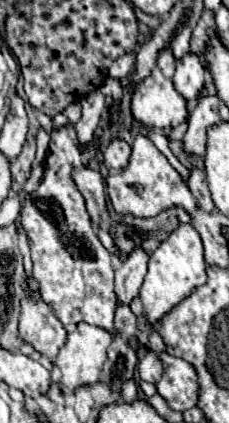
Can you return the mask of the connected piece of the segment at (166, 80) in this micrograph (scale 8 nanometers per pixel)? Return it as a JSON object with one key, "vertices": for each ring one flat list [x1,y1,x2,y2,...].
{"vertices":[[164,47,158,53,156,59,156,67,154,71,142,79,142,83,136,83,134,91,132,91,132,101,130,101,130,111,132,117,142,123,142,125,150,125,154,129,172,129,176,125,180,125,182,121,186,121,188,117,188,109,186,109,186,101,180,93,176,93,174,85,172,85,172,75,174,75,174,67,176,67,176,57,172,53,172,47]]}

